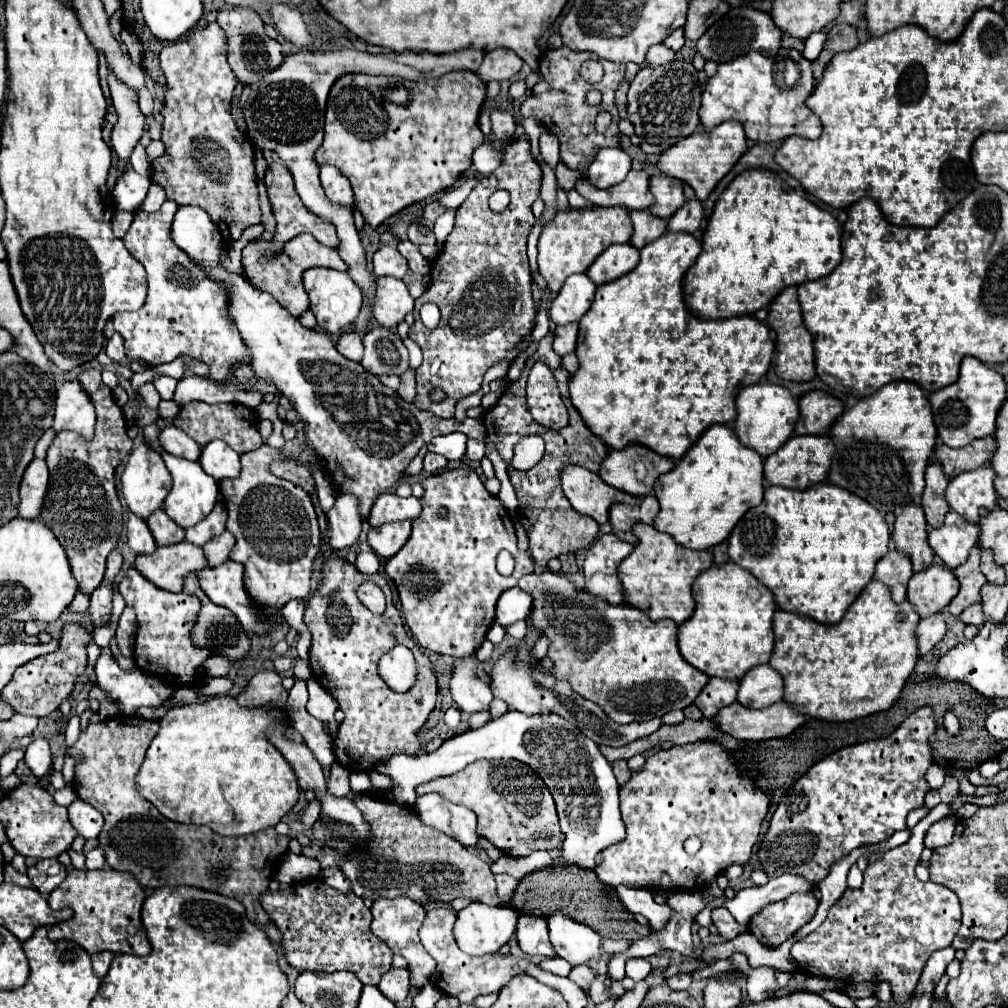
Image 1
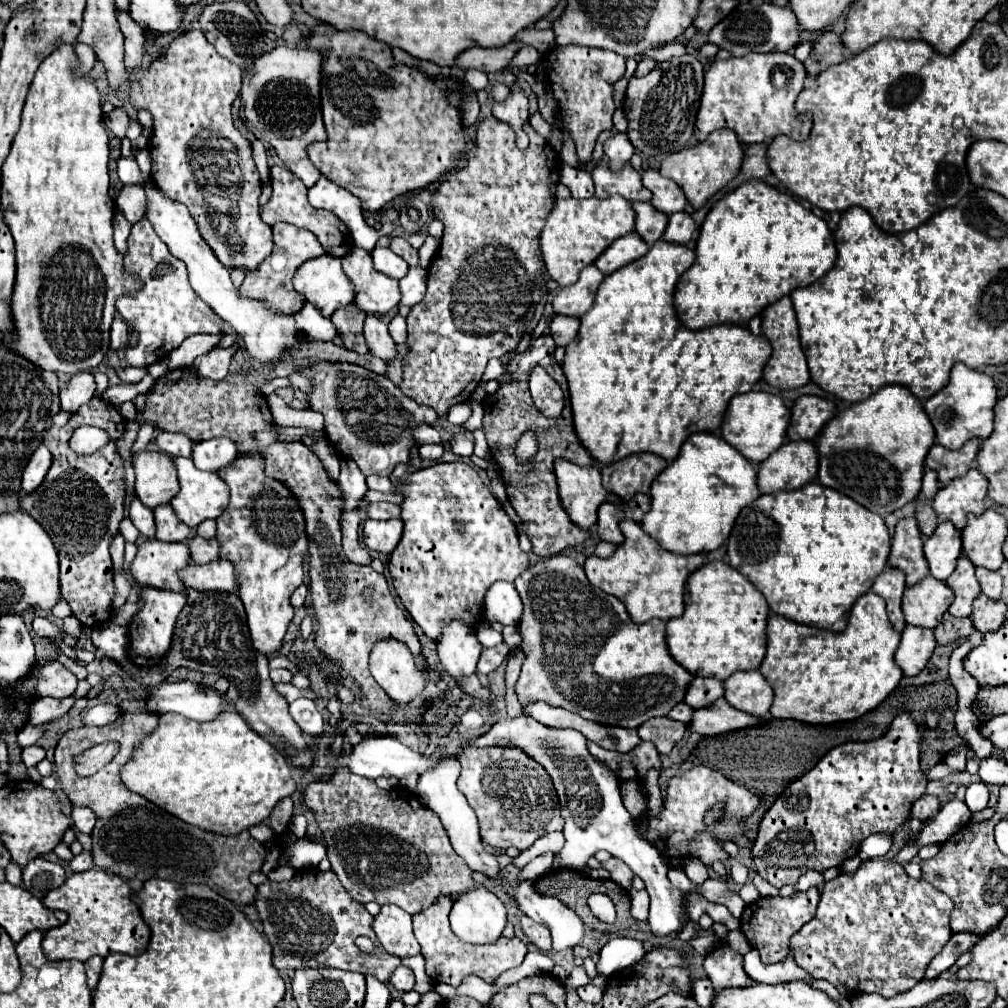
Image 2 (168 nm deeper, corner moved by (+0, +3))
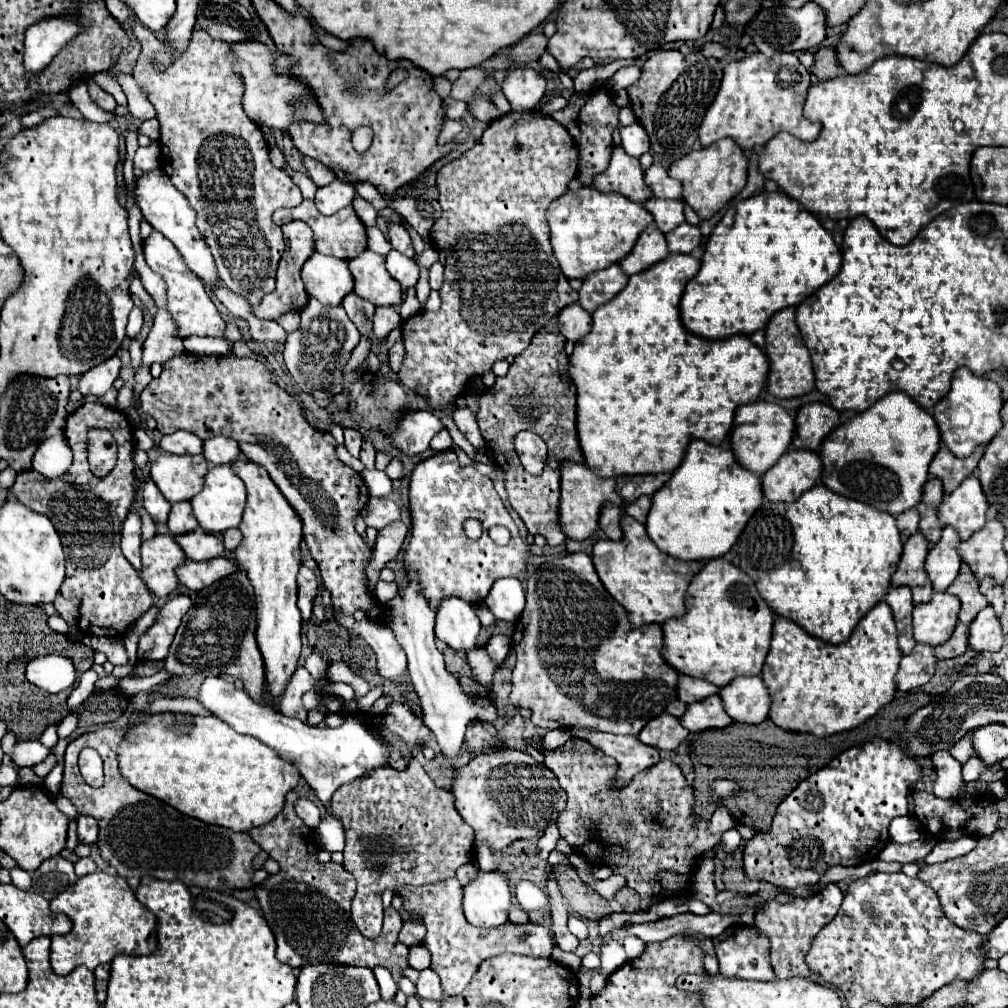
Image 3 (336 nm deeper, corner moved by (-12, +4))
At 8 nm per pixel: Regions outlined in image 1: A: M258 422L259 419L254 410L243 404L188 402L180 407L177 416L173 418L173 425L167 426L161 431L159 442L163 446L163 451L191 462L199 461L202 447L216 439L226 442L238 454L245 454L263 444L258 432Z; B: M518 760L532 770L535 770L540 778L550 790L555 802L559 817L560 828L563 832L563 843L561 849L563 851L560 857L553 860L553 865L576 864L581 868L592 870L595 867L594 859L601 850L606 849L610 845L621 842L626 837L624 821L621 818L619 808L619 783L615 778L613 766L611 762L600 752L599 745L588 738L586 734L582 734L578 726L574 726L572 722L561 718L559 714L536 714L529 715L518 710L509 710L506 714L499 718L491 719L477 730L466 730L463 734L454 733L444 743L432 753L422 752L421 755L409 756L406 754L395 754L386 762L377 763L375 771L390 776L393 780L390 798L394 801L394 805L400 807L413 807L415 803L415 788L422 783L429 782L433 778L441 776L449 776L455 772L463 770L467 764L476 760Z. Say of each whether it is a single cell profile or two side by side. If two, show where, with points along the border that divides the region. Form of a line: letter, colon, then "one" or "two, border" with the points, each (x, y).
A: two, border (172, 425), (187, 433), (201, 447)
B: one

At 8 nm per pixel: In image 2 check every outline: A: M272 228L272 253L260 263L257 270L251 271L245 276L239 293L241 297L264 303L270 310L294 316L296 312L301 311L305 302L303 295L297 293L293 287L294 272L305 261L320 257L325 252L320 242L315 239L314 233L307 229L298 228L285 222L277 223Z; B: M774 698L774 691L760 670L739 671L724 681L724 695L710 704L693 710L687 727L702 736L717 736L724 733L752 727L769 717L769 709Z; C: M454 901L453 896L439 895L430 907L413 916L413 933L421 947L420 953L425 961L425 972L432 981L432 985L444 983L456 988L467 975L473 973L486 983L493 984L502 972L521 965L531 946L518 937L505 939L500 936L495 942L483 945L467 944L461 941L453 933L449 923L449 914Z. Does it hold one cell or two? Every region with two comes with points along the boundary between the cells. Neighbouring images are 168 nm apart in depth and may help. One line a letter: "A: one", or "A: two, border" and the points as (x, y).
A: one
B: two, border (723, 696), (732, 706), (763, 719)
C: one

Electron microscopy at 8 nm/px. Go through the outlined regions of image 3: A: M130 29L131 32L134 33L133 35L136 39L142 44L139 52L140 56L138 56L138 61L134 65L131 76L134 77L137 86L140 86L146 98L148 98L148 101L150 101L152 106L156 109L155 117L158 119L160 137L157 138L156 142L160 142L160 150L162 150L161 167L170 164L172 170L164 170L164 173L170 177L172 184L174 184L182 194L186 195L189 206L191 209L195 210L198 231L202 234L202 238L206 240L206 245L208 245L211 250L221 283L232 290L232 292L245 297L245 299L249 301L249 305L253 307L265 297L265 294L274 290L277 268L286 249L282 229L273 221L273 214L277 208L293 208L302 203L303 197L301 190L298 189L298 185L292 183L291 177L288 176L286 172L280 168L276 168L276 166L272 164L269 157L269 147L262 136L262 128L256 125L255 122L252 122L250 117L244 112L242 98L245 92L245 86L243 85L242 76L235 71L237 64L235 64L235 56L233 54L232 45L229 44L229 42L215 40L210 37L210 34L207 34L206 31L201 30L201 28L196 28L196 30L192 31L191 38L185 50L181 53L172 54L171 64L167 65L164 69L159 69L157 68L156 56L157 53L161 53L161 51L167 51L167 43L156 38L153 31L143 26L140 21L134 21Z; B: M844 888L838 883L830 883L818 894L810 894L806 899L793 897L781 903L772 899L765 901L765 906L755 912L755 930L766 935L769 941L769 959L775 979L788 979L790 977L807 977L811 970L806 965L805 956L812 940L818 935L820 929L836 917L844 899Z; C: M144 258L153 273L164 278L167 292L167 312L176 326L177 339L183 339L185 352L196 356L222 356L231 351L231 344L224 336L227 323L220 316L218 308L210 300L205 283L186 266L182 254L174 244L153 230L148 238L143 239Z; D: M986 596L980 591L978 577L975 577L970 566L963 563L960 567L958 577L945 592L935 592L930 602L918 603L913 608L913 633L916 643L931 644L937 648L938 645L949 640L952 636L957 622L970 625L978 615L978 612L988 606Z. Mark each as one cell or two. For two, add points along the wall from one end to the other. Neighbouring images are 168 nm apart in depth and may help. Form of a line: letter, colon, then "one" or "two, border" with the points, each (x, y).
A: one
B: one
C: two, border (225, 337), (192, 335), (183, 339)
D: two, border (945, 592), (953, 594), (960, 603), (957, 613), (958, 620)

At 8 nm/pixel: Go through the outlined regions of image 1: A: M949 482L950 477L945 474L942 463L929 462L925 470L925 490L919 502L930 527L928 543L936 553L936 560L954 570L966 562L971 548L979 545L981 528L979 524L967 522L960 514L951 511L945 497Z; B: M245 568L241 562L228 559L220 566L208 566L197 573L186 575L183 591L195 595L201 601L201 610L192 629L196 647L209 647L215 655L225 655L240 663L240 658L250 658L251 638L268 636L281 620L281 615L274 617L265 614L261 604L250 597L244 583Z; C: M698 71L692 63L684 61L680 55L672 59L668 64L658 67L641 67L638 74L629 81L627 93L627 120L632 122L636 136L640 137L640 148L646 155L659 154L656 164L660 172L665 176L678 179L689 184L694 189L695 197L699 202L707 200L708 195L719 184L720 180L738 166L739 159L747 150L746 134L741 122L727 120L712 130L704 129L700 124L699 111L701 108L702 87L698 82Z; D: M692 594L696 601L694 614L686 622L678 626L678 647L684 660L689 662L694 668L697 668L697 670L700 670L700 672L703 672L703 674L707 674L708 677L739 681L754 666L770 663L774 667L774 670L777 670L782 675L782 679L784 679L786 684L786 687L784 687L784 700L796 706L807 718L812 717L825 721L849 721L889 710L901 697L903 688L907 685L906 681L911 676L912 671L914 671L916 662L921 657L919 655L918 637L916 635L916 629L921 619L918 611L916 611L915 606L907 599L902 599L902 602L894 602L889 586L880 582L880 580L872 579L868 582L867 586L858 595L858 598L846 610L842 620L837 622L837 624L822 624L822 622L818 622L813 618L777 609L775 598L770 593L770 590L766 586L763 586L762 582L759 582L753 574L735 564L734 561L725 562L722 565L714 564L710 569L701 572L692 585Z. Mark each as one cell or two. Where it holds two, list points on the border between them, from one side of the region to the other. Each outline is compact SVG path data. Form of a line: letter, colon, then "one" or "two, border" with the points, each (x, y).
A: two, border (951, 511), (945, 516), (939, 526), (930, 528)
B: two, border (197, 573), (197, 580), (205, 595), (217, 605), (225, 607), (250, 638)
C: two, border (700, 124), (691, 133), (685, 135), (659, 154)
D: two, border (776, 608), (772, 617), (775, 642), (769, 662)

